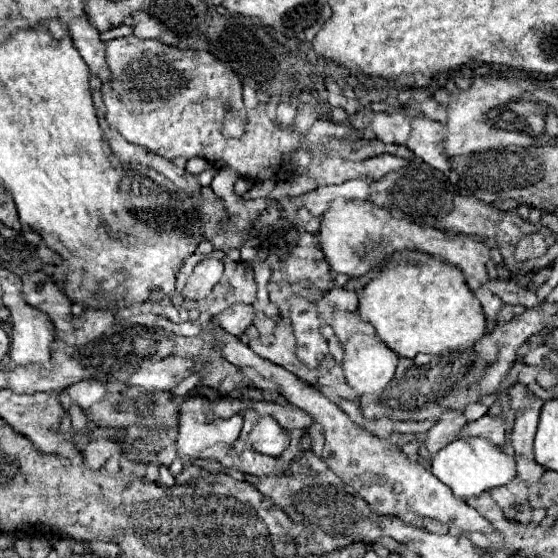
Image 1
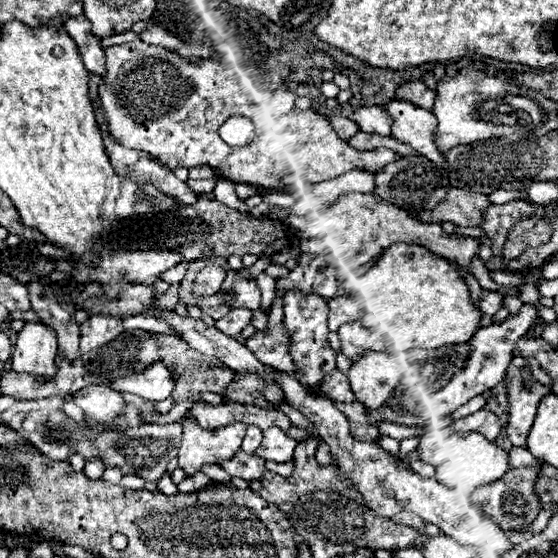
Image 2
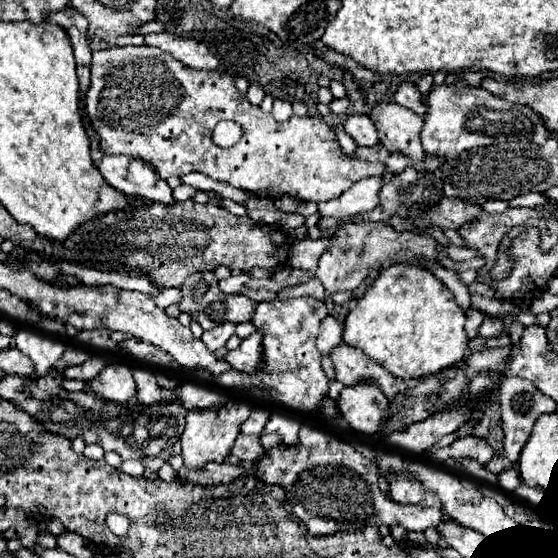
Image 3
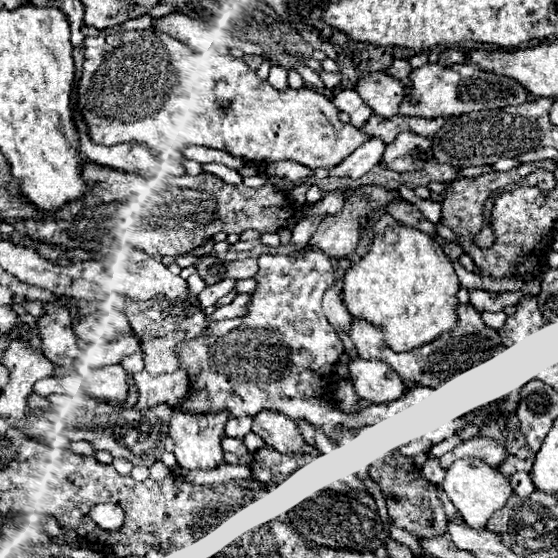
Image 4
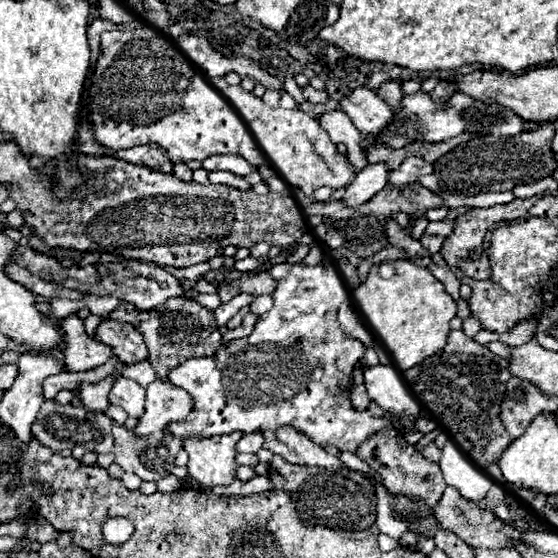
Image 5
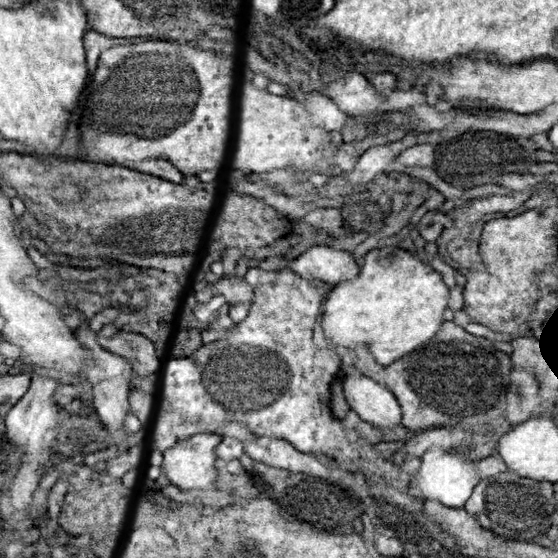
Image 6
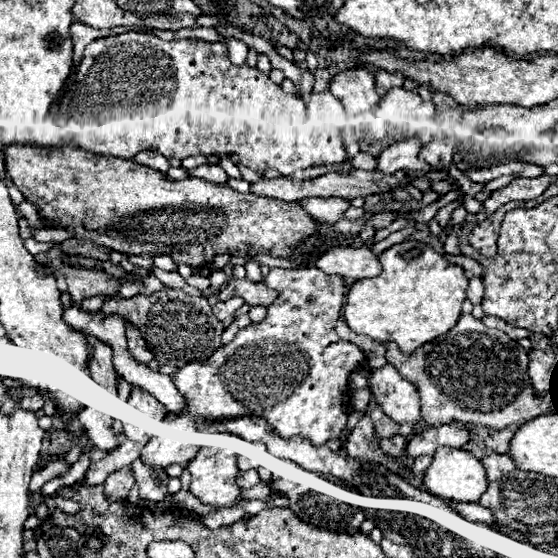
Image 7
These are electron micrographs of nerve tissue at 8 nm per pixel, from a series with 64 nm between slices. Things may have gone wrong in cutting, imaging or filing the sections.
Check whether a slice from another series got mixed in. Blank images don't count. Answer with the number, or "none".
none

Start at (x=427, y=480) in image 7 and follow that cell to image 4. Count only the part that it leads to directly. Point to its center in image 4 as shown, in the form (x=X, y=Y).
(x=477, y=490)

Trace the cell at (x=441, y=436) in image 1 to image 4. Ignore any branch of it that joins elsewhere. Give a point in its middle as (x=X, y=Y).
(x=434, y=471)

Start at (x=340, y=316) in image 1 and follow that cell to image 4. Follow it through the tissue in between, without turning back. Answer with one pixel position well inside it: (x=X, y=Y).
(x=471, y=356)

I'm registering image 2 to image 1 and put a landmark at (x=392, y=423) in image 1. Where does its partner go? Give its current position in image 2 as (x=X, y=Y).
(x=395, y=429)

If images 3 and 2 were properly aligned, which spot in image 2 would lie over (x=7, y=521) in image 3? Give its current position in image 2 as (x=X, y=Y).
(x=5, y=538)

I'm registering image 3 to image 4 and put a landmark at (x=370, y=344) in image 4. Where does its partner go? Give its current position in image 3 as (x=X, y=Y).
(x=363, y=378)

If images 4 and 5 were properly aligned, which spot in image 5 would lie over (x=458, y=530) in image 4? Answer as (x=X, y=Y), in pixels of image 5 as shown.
(x=456, y=504)

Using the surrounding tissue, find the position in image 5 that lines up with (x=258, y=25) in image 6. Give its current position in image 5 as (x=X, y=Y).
(x=270, y=38)

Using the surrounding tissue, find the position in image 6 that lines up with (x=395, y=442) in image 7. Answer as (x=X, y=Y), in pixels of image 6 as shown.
(x=379, y=448)

